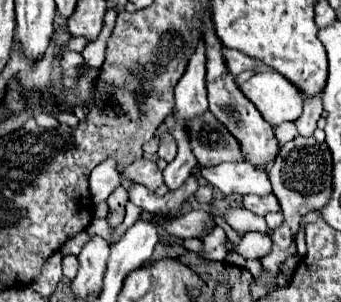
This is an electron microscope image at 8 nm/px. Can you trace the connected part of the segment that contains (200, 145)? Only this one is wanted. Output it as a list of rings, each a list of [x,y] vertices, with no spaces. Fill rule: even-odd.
[[[208,111],[190,127],[192,151],[202,167],[220,165],[224,161],[244,161],[244,153],[236,137]]]

